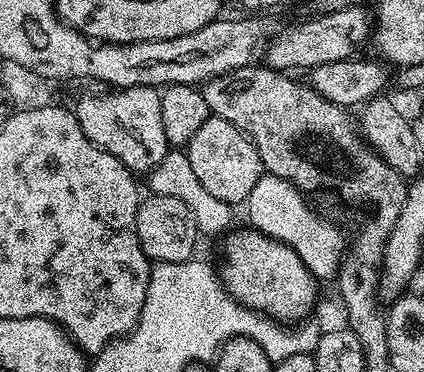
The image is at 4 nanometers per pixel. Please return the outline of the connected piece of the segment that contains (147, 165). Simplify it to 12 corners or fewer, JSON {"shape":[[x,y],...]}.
{"shape":[[159,89],[82,96],[93,144],[130,172],[168,151]]}

